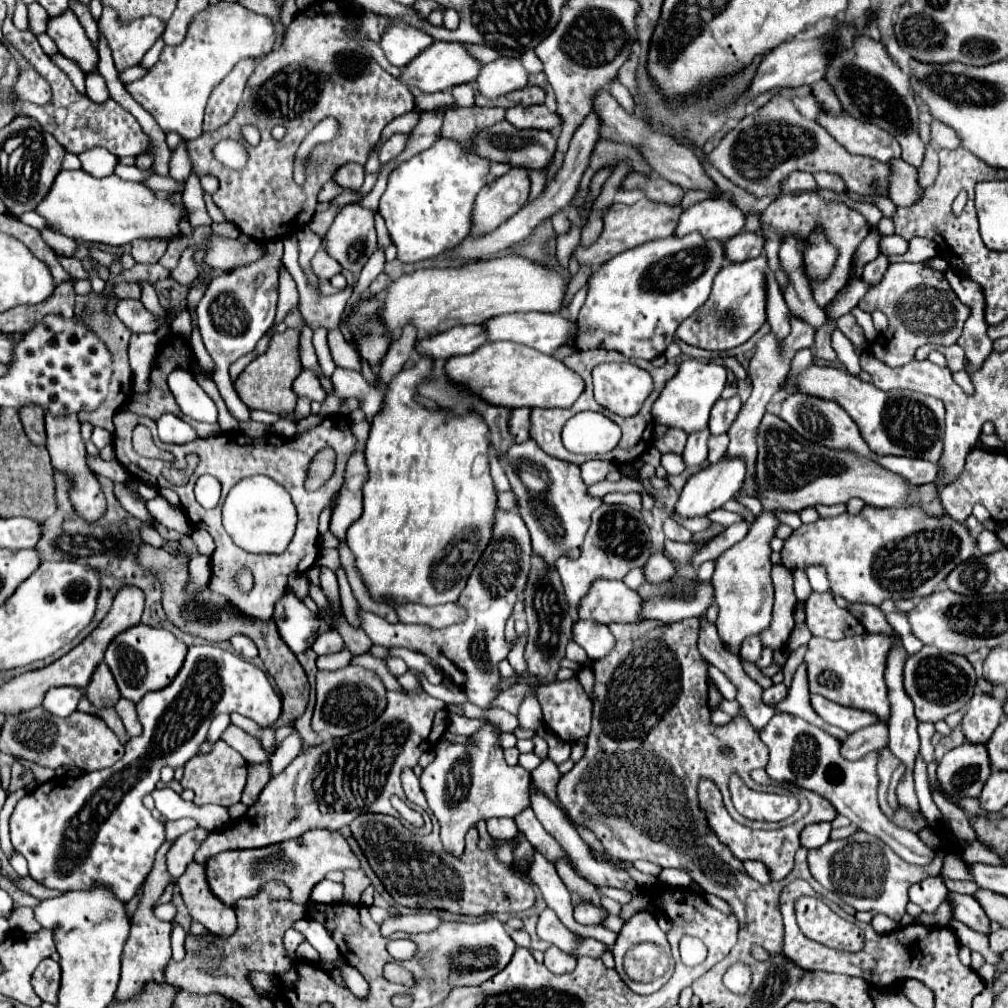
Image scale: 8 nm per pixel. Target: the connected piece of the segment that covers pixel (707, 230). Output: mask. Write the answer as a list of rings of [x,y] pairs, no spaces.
[[[707,198],[689,206],[679,220],[675,230],[677,236],[685,236],[689,232],[701,232],[705,238],[727,240],[739,234],[745,226],[745,214],[741,208],[729,198]]]

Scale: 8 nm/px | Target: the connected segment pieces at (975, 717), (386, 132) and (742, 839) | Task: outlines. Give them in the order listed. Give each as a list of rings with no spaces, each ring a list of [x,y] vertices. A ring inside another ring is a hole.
[[[975,694],[963,718],[963,734],[971,744],[985,744],[1003,718],[1003,702],[991,694]]]
[[[419,108],[411,110],[411,112],[405,114],[403,118],[395,118],[393,122],[389,122],[389,124],[383,128],[383,134],[381,134],[377,146],[383,144],[383,142],[387,142],[393,134],[409,134],[409,132],[415,128],[417,120],[419,120]]]
[[[701,780],[699,782],[699,800],[701,800],[701,808],[707,816],[707,822],[709,826],[713,828],[713,832],[719,836],[719,840],[731,848],[731,852],[739,858],[739,860],[759,860],[763,862],[769,870],[771,870],[771,878],[773,880],[783,880],[791,868],[793,868],[793,858],[795,858],[795,852],[799,848],[799,832],[811,824],[811,822],[833,822],[835,816],[837,816],[837,810],[829,804],[829,800],[821,798],[819,794],[815,792],[809,792],[809,802],[811,802],[811,810],[801,818],[797,820],[795,824],[791,826],[785,826],[785,828],[779,828],[779,830],[753,830],[753,828],[747,828],[747,826],[741,826],[737,824],[729,812],[725,810],[723,806],[723,798],[721,798],[721,792],[719,788],[709,780]]]

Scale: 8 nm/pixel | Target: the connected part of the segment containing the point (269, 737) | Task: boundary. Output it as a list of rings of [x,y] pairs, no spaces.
[[[233,714],[233,716],[231,716],[231,722],[233,722],[235,726],[239,726],[239,728],[243,728],[247,734],[251,734],[251,736],[253,736],[253,738],[255,738],[261,746],[263,746],[263,750],[269,754],[269,758],[273,756],[275,746],[277,746],[277,740],[275,740],[275,730],[255,726],[251,720],[247,720],[247,718],[239,716],[239,714]]]

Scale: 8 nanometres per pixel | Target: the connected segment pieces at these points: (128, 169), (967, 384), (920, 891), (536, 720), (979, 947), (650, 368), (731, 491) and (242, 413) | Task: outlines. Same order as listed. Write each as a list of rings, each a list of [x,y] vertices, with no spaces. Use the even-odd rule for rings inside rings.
[[[117,166],[115,168],[115,174],[119,174],[123,180],[135,180],[135,182],[143,182],[143,180],[147,180],[149,176],[153,176],[155,174],[155,170],[153,168],[147,168],[147,170],[141,170],[141,168],[137,168],[137,166]]]
[[[964,369],[953,373],[953,378],[965,393],[970,395],[974,392],[974,387],[970,380],[970,377]]]
[[[927,878],[909,888],[909,900],[923,912],[935,912],[945,900],[945,884],[941,878]]]
[[[533,692],[525,694],[517,720],[519,720],[521,730],[537,730],[541,726],[541,706]]]
[[[953,920],[949,926],[955,930],[957,938],[963,942],[963,946],[967,946],[967,948],[971,948],[971,950],[977,950],[977,952],[985,958],[985,962],[989,962],[989,964],[993,964],[993,966],[999,964],[999,954],[995,954],[995,952],[987,946],[987,936],[985,936],[985,934],[973,932],[971,928],[967,928],[967,926],[965,926],[963,922],[959,922],[959,920]]]
[[[635,360],[635,364],[641,366],[641,368],[645,368],[655,378],[655,396],[661,394],[665,382],[675,374],[675,370],[679,370],[679,366],[673,364],[673,362],[667,362],[663,368],[655,368],[651,362],[645,362],[645,360]]]
[[[721,458],[717,464],[707,464],[705,468],[701,468],[697,474],[693,474],[683,492],[681,498],[675,506],[675,512],[683,518],[699,518],[709,514],[711,510],[721,508],[727,500],[735,498],[743,486],[745,480],[745,462],[743,458]]]
[[[271,240],[267,246],[269,246],[267,254],[261,260],[253,262],[251,266],[243,266],[233,272],[211,278],[207,284],[207,290],[197,306],[197,316],[199,316],[197,324],[199,324],[201,336],[203,336],[203,344],[215,362],[213,380],[215,380],[227,408],[231,410],[231,414],[239,422],[249,420],[249,410],[241,402],[241,398],[237,396],[237,392],[229,380],[227,368],[237,358],[251,352],[255,348],[257,340],[271,328],[271,324],[275,320],[277,296],[279,296],[279,264],[283,258],[283,242]]]

